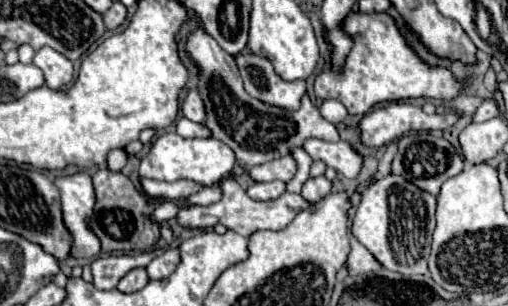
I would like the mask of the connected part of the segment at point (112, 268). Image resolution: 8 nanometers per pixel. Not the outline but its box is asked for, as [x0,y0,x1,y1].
[91,249,164,289]

